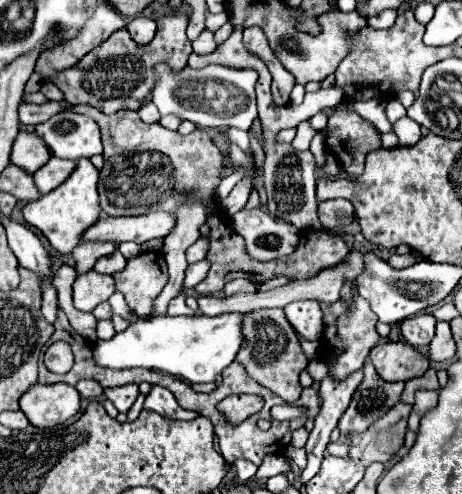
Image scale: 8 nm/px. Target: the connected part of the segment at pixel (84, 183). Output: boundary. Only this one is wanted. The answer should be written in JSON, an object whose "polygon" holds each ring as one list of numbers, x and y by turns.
{"polygon":[[83,158,77,162,75,172,51,194,43,194,39,200,29,202,23,208,23,216,27,224,35,226,43,236,51,242,51,246,59,254,69,254,77,244,83,230,93,226,99,220,99,194,97,194,97,182,99,182,99,170,91,164,89,158]]}

